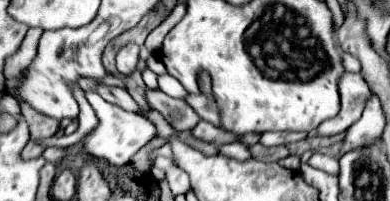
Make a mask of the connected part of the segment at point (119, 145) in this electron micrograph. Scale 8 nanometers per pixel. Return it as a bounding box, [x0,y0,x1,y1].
[81,93,157,167]

